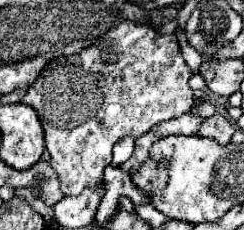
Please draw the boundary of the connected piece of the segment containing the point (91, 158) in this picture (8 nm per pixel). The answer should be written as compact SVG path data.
M118 22L116 28L112 28L104 38L100 38L96 44L92 44L90 48L74 54L74 56L58 56L54 62L50 62L50 66L40 74L38 82L34 82L34 86L24 94L22 102L32 106L40 120L42 120L42 126L44 126L44 134L46 134L46 150L50 152L50 162L54 166L54 170L58 172L60 176L60 188L66 190L66 194L80 194L84 188L90 188L90 190L102 190L102 170L112 162L112 146L126 138L126 136L132 136L132 138L138 138L144 134L144 130L150 130L152 126L164 122L164 120L172 120L172 118L178 118L182 114L186 114L186 110L192 108L194 104L194 98L192 98L192 90L188 88L188 80L190 80L192 72L190 68L186 66L184 58L182 58L182 52L180 52L180 44L178 44L178 36L176 34L158 34L152 26L146 26L146 24L132 24L132 22Z

